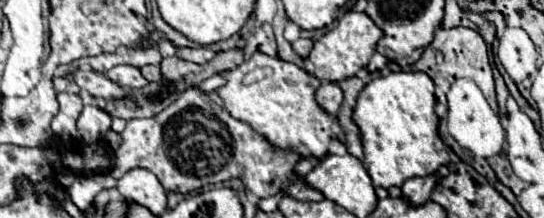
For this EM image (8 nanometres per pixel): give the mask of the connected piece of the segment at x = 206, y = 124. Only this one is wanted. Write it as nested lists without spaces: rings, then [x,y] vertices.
[[[191,87],[159,115],[127,121],[121,137],[123,141],[115,151],[115,159],[109,169],[115,179],[123,177],[123,173],[131,169],[143,167],[155,173],[159,183],[169,193],[189,195],[213,183],[241,179],[245,189],[259,199],[271,197],[277,191],[285,191],[302,202],[325,199],[319,191],[305,185],[304,177],[295,177],[295,153],[273,149],[271,143],[257,135],[247,123],[233,119],[215,91],[205,93],[199,87]]]

